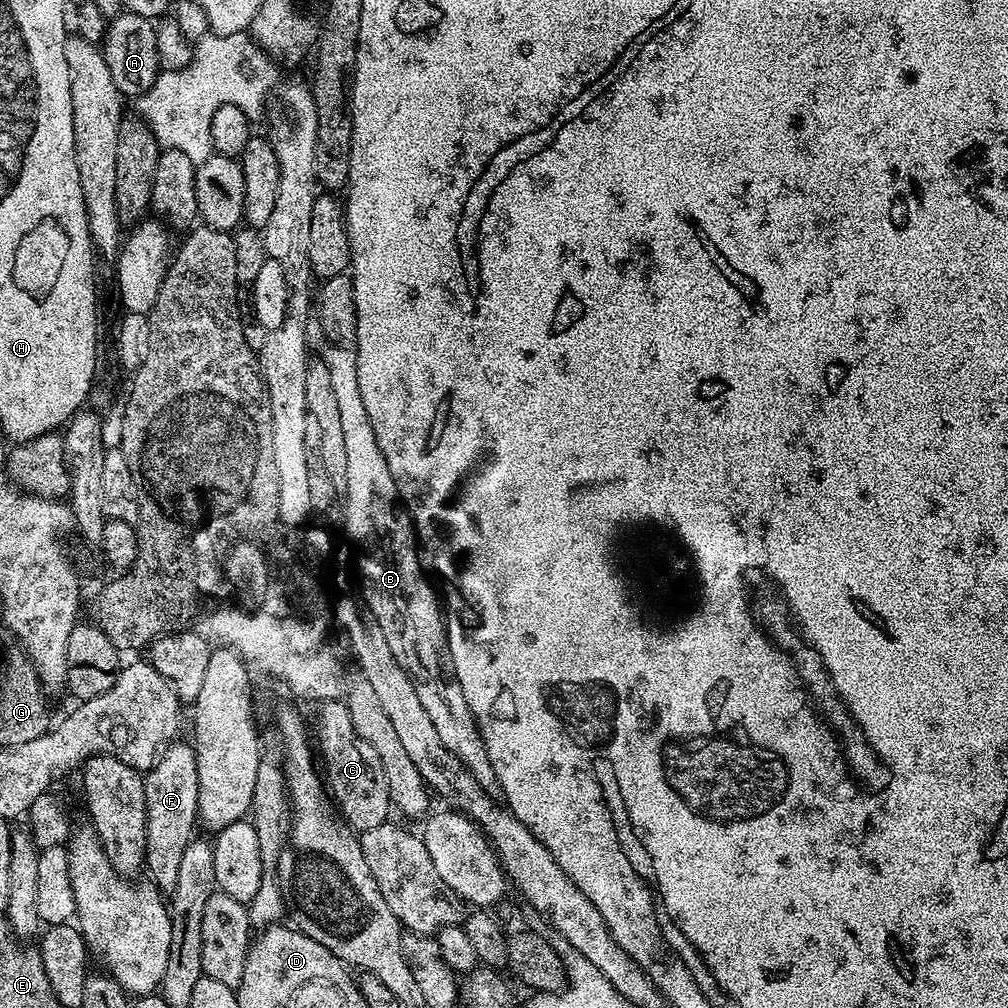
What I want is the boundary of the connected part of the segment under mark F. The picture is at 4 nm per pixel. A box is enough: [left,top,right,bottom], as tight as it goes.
[144,742,198,894]

